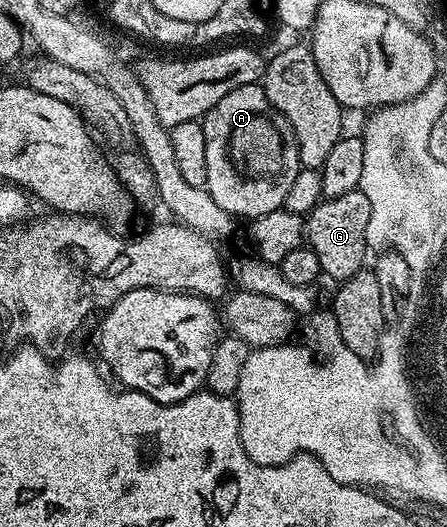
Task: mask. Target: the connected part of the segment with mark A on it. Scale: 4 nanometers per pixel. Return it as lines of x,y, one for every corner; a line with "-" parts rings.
259,84
233,88
202,119
205,132
205,189
236,219
256,220
282,207
299,171
299,149
289,120
271,109

